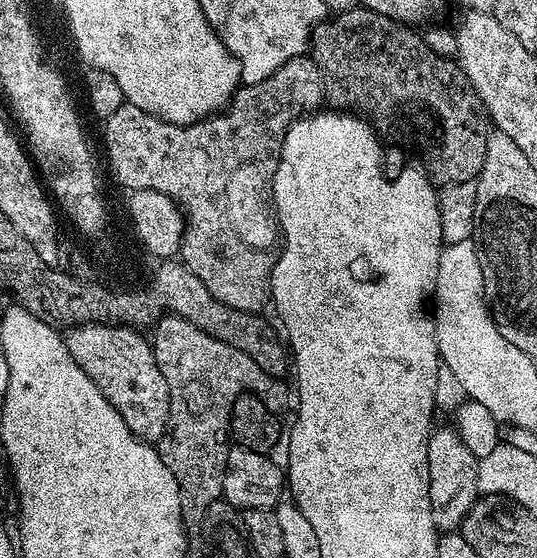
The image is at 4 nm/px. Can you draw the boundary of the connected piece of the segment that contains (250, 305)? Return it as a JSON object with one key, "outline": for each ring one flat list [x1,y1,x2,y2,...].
{"outline":[[307,53,286,60,286,64,282,68,278,68,278,72,274,72,270,76,266,76,266,80,262,80,258,84,250,84,249,86,241,85,233,94,231,102,224,107,223,110,214,113,209,118,204,118,200,122,191,122,188,126,179,126,178,124,170,124,163,122,161,118,156,118,153,114,142,112,142,108,137,106,129,106,127,104,118,108,118,112,114,112,114,116,110,116,103,123,104,126,104,146,108,149,108,162,112,165,112,174,125,186,125,191,134,190,153,190,154,192,162,192,166,196,170,196,180,205,186,216,189,228,184,246,185,255,188,257,188,268,190,272,198,276,206,288,210,290,214,297,235,310,263,311,270,302,270,291,272,289,272,269,276,263,277,253,282,245,282,235,280,233,280,223,276,221,276,212,272,204,272,181,274,180,274,172,276,171,276,159,280,157,280,149,284,143,286,132,291,128,292,123,309,112,315,111,319,102,325,101,324,85,322,84,322,72,318,68,318,64]]}

